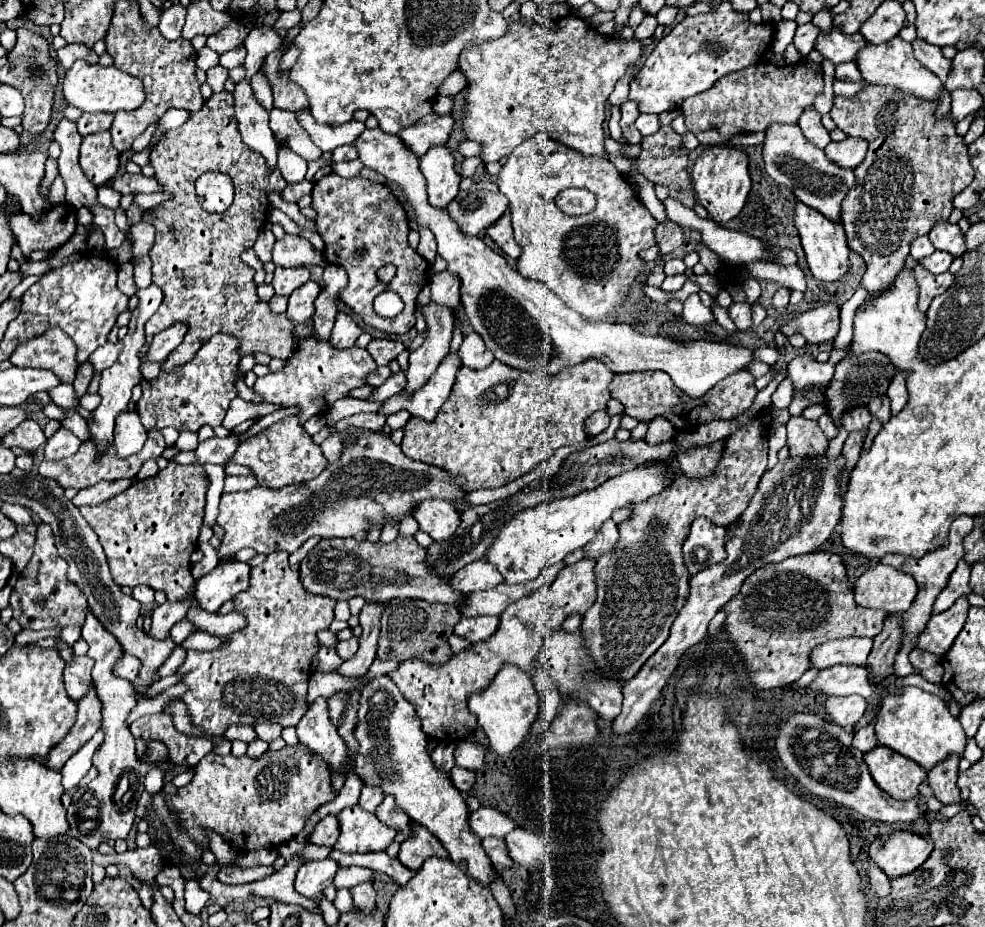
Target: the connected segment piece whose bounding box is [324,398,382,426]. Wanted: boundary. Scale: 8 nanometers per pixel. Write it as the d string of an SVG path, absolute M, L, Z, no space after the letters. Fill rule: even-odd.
M344 398L344 400L338 400L332 408L328 408L328 412L324 416L326 416L328 426L334 426L338 420L350 418L350 416L360 414L360 412L378 412L380 406L382 406L382 402L366 402L366 400Z

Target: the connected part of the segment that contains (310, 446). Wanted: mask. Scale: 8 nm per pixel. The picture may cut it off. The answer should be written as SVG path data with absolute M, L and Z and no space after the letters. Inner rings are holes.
M288 416L274 422L270 428L254 434L252 438L244 440L238 450L234 452L232 462L248 466L258 480L258 486L280 490L290 484L302 484L316 478L326 464L320 444L312 440L312 436L300 426L298 416Z

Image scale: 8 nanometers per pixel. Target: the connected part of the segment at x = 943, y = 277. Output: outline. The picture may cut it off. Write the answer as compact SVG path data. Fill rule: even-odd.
M918 264L914 268L914 274L916 274L916 280L918 280L918 286L920 286L920 302L918 302L918 308L920 312L926 312L930 302L934 300L934 296L946 292L950 288L950 284L954 282L954 274L950 272L944 272L944 274L930 274L922 264Z

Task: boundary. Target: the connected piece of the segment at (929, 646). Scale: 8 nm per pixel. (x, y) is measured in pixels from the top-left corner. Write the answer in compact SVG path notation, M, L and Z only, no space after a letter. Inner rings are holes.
M962 596L946 612L932 614L932 618L928 620L928 628L918 638L918 648L944 658L968 618L968 608L968 598Z

